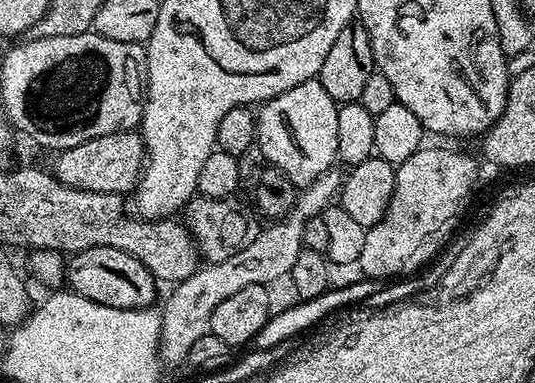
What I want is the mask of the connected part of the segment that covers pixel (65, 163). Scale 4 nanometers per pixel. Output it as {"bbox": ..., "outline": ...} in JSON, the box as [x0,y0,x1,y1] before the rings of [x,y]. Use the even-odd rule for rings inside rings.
{"bbox":[52,129,146,195],"outline":[[[137,129],[112,132],[108,136],[96,136],[92,140],[84,140],[84,144],[76,144],[76,148],[68,148],[57,155],[52,165],[54,177],[59,178],[68,188],[80,188],[84,192],[104,192],[105,194],[129,195],[137,187],[142,177],[142,167],[146,160],[146,146],[142,143],[142,135]]]}

